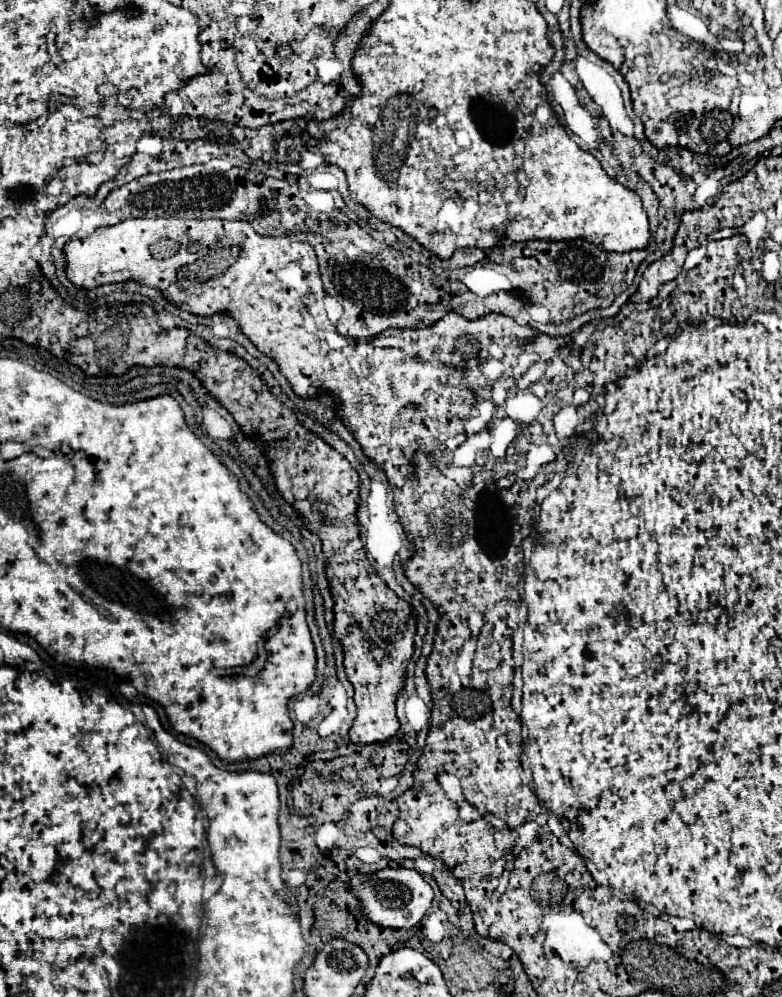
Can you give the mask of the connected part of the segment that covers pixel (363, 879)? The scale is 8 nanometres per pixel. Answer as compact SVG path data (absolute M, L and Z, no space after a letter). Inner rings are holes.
M392 868L392 870L380 870L372 874L356 874L350 884L350 892L356 894L364 916L382 926L382 928L412 928L416 926L424 912L430 908L430 902L434 898L432 886L418 874L416 870L406 868Z

